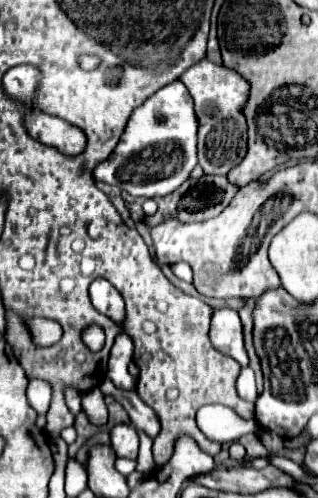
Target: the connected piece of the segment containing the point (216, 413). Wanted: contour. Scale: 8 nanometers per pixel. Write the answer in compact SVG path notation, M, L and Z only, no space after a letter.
M204 405L196 415L196 423L200 431L216 443L230 443L258 427L254 419L244 421L224 405Z

